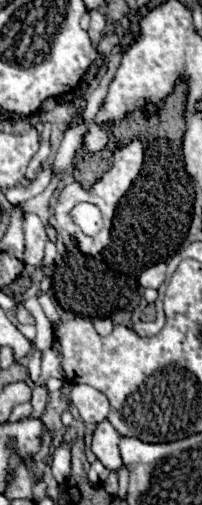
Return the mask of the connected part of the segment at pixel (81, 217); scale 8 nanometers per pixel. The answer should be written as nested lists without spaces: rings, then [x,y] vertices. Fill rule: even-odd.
[[[88,202],[78,204],[72,210],[72,216],[74,216],[76,224],[82,228],[82,232],[88,234],[88,236],[96,236],[100,232],[100,228],[102,228],[102,216],[100,216],[98,208],[88,204]]]

